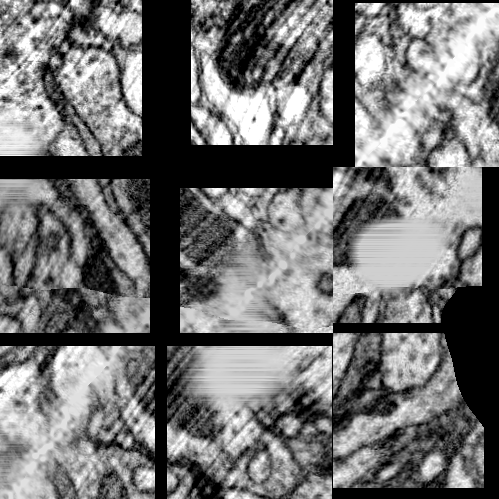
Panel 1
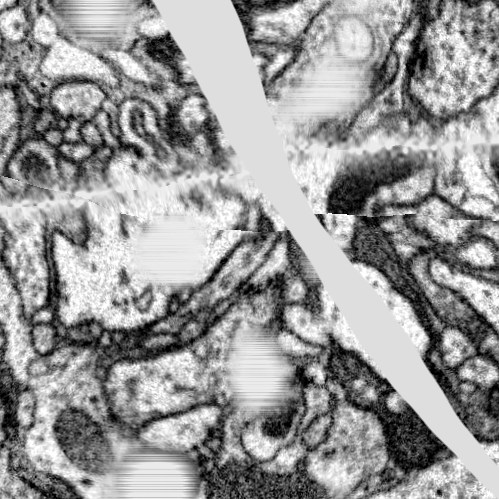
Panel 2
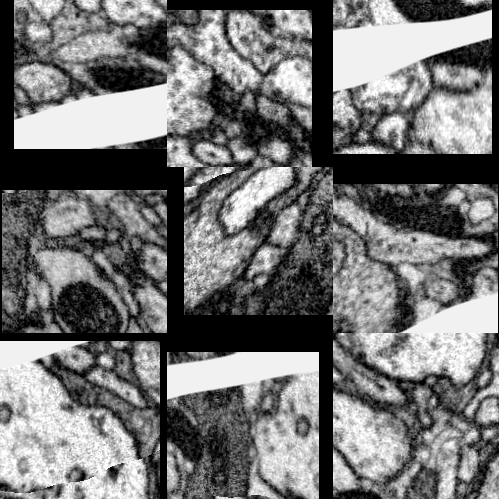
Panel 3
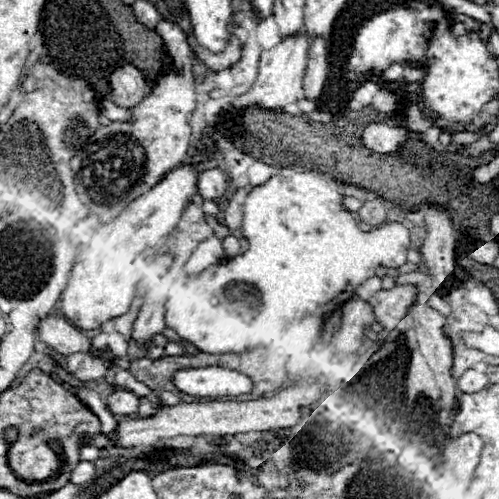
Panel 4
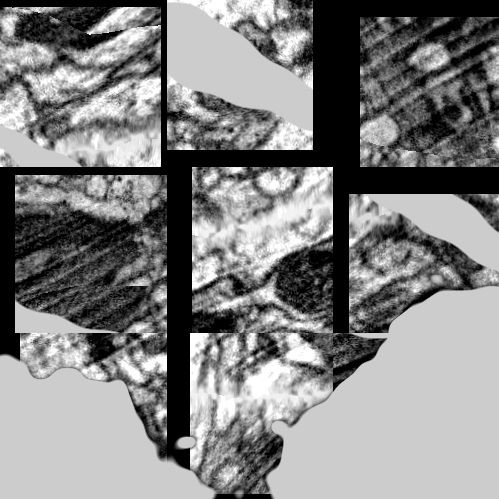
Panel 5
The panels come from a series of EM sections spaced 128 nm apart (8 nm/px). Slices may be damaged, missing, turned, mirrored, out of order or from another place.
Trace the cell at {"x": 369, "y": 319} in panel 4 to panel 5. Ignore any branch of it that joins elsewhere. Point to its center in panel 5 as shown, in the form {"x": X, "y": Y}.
{"x": 139, "y": 332}

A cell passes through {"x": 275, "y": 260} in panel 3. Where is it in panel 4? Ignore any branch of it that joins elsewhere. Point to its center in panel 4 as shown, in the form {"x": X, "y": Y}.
{"x": 146, "y": 12}

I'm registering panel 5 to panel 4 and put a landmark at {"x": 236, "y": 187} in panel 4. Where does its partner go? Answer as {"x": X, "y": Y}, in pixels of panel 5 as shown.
{"x": 231, "y": 141}

